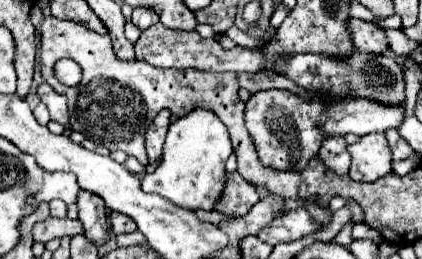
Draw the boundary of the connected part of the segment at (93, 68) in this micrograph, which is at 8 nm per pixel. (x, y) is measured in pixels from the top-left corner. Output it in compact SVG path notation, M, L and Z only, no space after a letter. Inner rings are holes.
M54 16L44 18L40 28L40 72L42 78L60 94L68 96L70 128L82 132L88 140L108 150L124 150L134 156L140 164L148 165L144 150L144 132L152 118L162 110L170 108L176 116L186 116L186 110L198 106L212 110L228 128L234 152L238 156L238 172L256 186L268 188L270 194L284 196L288 206L300 206L296 200L296 184L300 184L300 174L296 172L276 172L264 168L252 148L252 140L244 128L244 102L238 98L238 78L236 74L208 74L200 70L174 70L174 68L152 68L150 64L130 60L116 60L108 34L96 34L82 24L72 20L58 20ZM60 58L72 58L82 68L82 80L78 86L68 88L58 84L54 76L54 64Z

